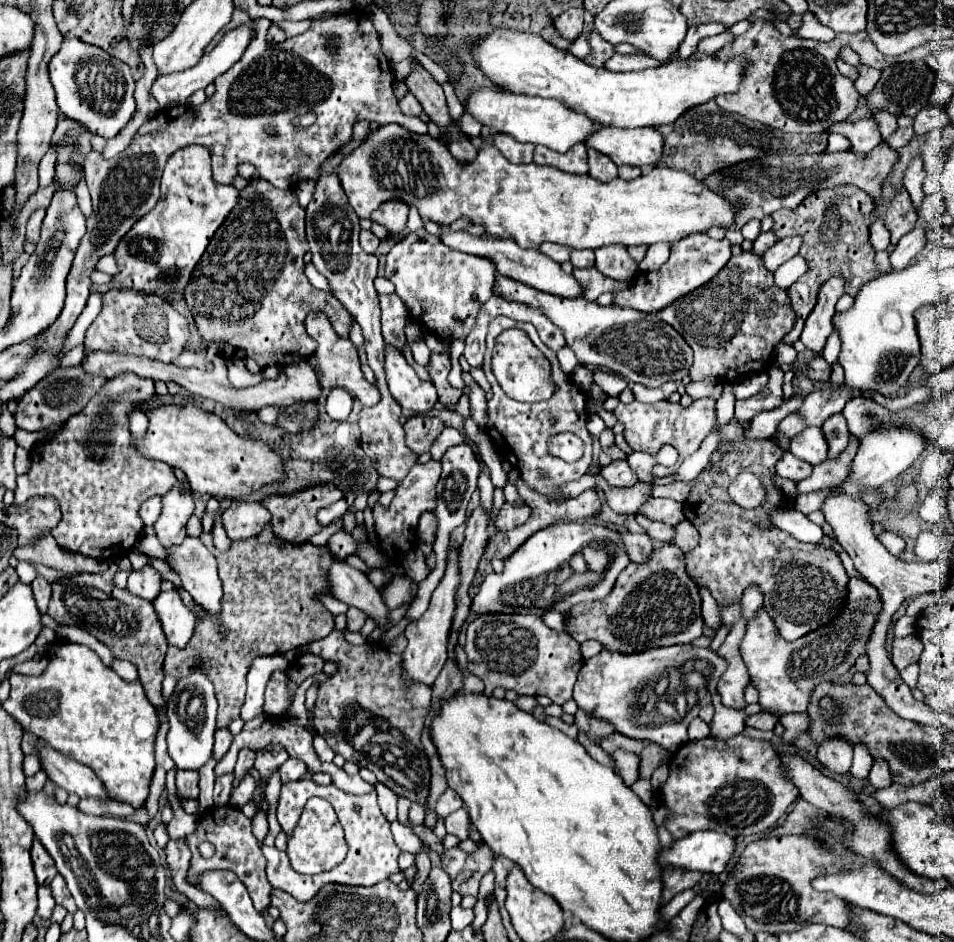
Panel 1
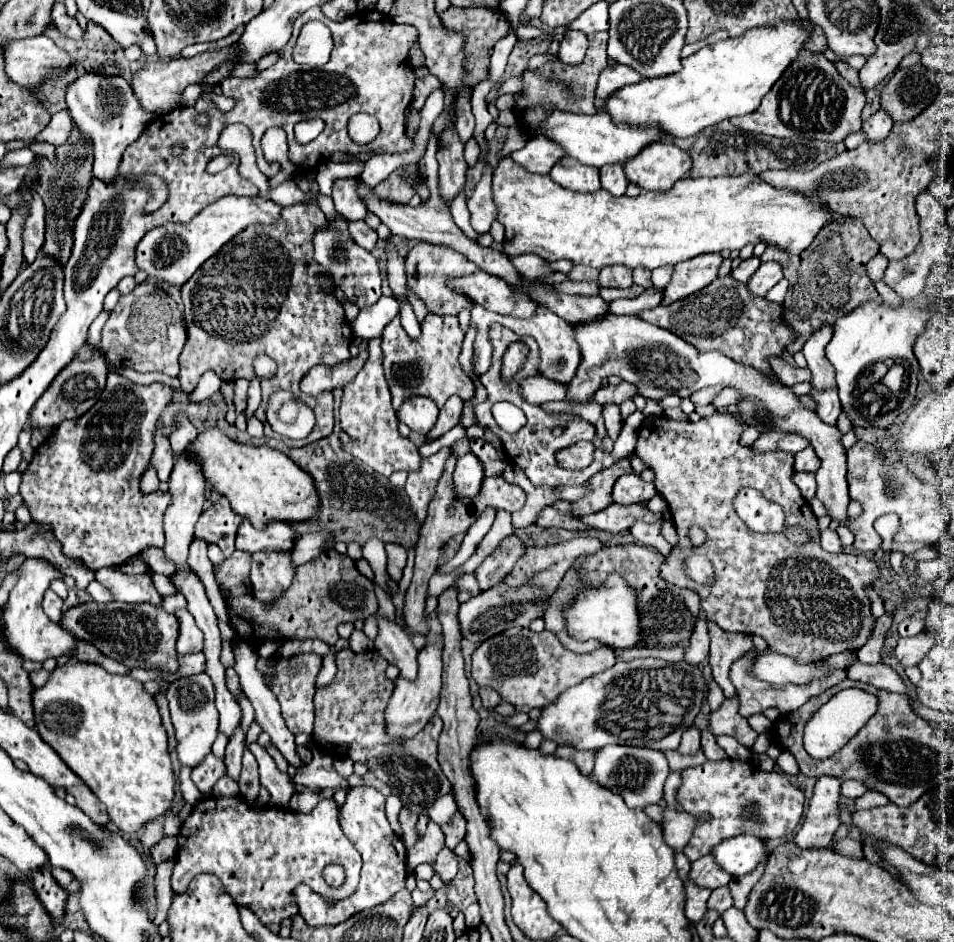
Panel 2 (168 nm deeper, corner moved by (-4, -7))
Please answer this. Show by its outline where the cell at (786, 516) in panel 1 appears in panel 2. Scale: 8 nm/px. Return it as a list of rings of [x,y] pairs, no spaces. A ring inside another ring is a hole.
[[[825,529],[821,533],[821,547],[829,553],[841,553],[843,551],[843,545],[839,541],[839,535],[833,531],[833,529]]]

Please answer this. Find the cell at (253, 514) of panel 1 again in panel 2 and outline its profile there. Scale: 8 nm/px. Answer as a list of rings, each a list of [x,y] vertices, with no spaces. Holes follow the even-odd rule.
[[[243,519],[235,545],[237,549],[247,553],[291,551],[297,539],[299,539],[299,533],[289,523],[273,521],[273,525],[267,525],[265,529],[255,529],[253,525],[249,525],[249,521]]]

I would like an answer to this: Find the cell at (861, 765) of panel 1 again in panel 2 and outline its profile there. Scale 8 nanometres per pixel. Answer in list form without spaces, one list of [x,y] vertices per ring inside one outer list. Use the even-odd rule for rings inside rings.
[[[843,781],[843,785],[841,785],[841,795],[843,795],[843,797],[849,797],[849,799],[857,799],[857,797],[861,797],[865,791],[867,791],[865,785],[861,785],[861,783],[857,783],[857,781]]]

